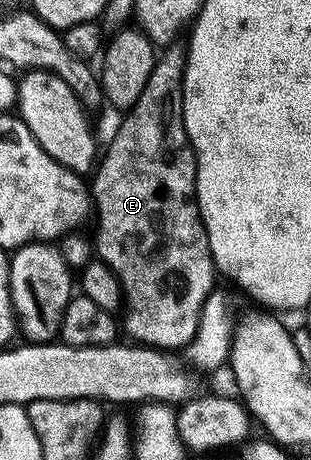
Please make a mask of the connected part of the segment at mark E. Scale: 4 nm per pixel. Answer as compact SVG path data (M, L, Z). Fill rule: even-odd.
M174 41L164 48L165 51L156 56L151 69L151 77L147 77L147 85L143 85L143 93L139 93L139 101L124 112L121 124L117 127L117 132L113 135L113 140L109 143L109 148L104 148L91 178L91 203L95 208L95 219L97 215L97 235L95 234L95 255L100 262L105 263L117 275L117 280L121 283L123 292L123 331L130 335L130 340L141 345L148 345L158 349L184 349L189 346L196 335L196 329L200 321L200 313L210 294L215 290L213 275L215 268L211 257L211 245L207 241L207 229L201 220L199 205L197 204L197 162L193 147L189 144L187 129L183 121L183 77L185 76L185 52L184 46L180 47L180 42Z

